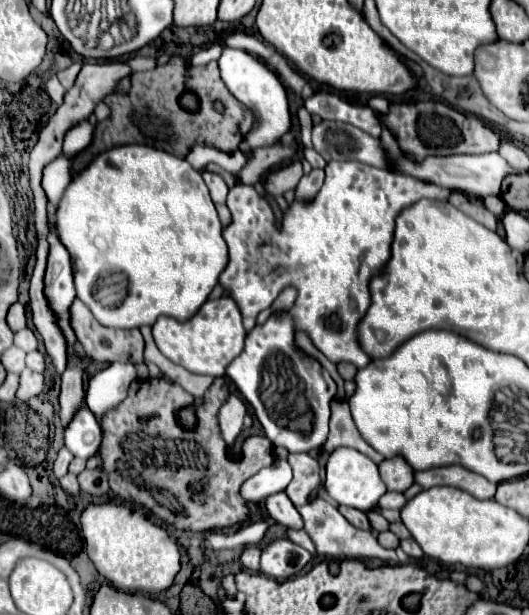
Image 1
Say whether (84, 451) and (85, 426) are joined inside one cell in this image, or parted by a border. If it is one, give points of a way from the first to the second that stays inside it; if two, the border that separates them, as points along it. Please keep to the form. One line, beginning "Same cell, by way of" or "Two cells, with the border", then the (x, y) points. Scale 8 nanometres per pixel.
Same cell, by way of (77, 442)

